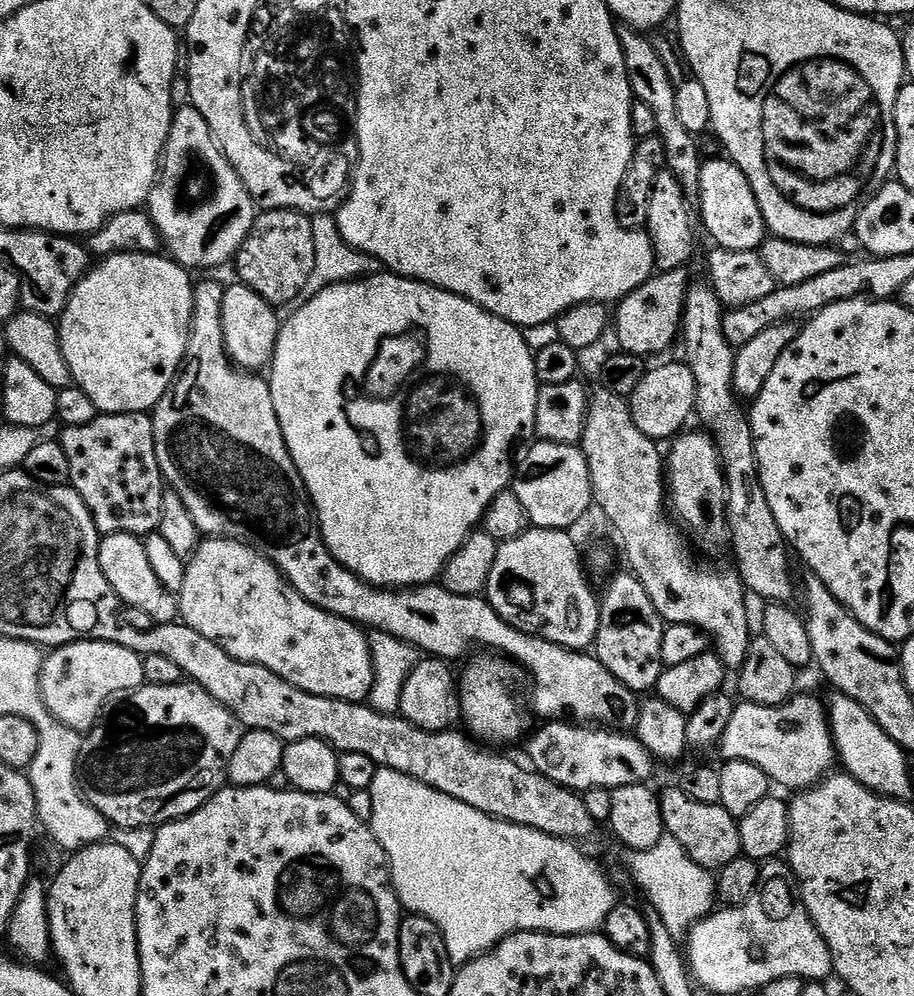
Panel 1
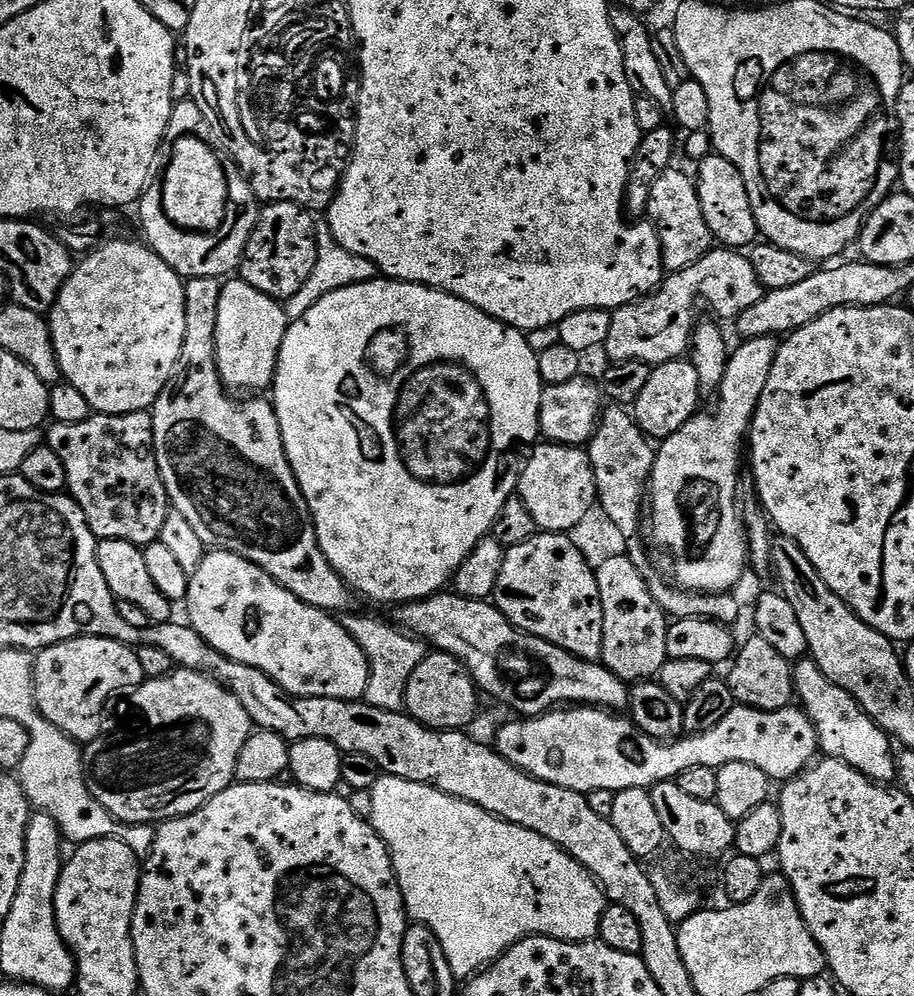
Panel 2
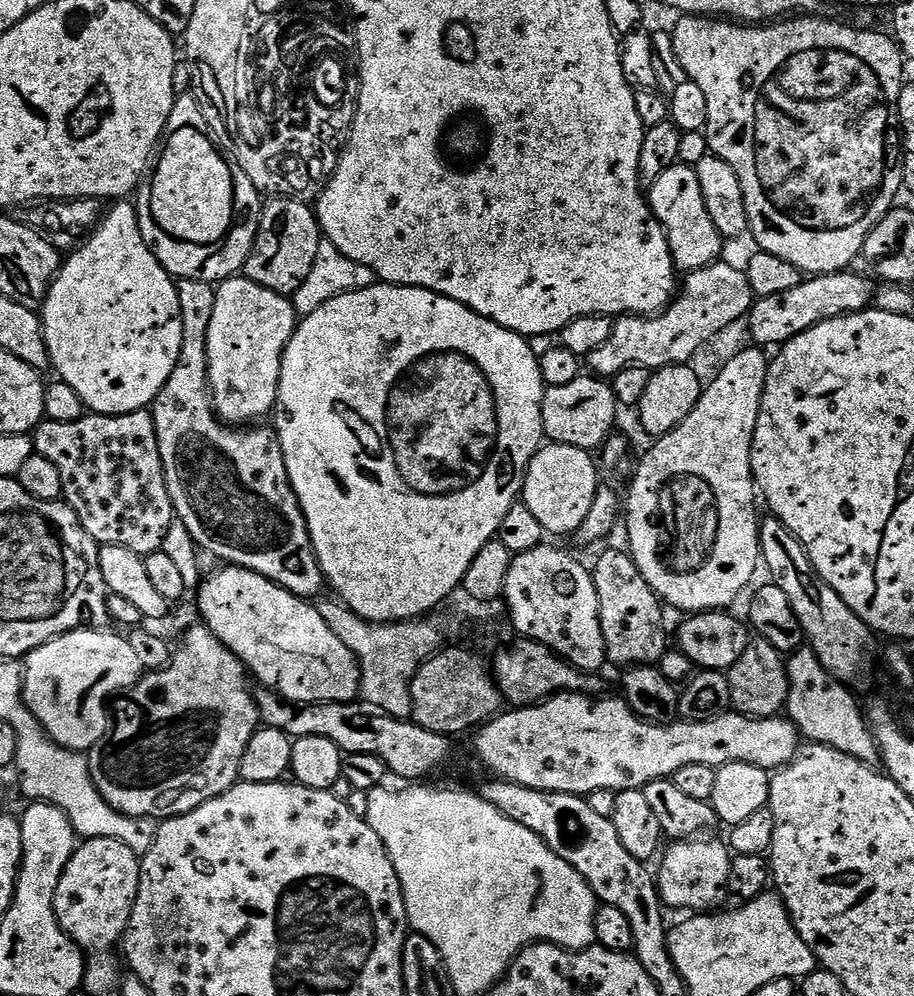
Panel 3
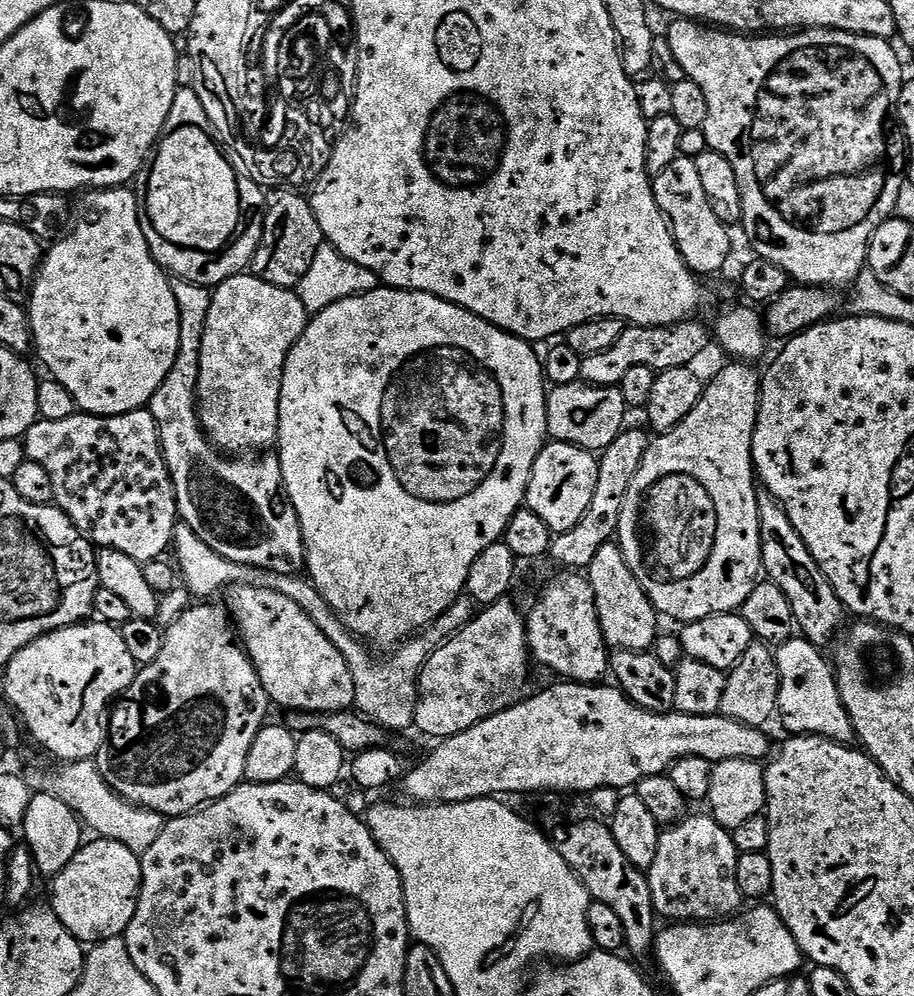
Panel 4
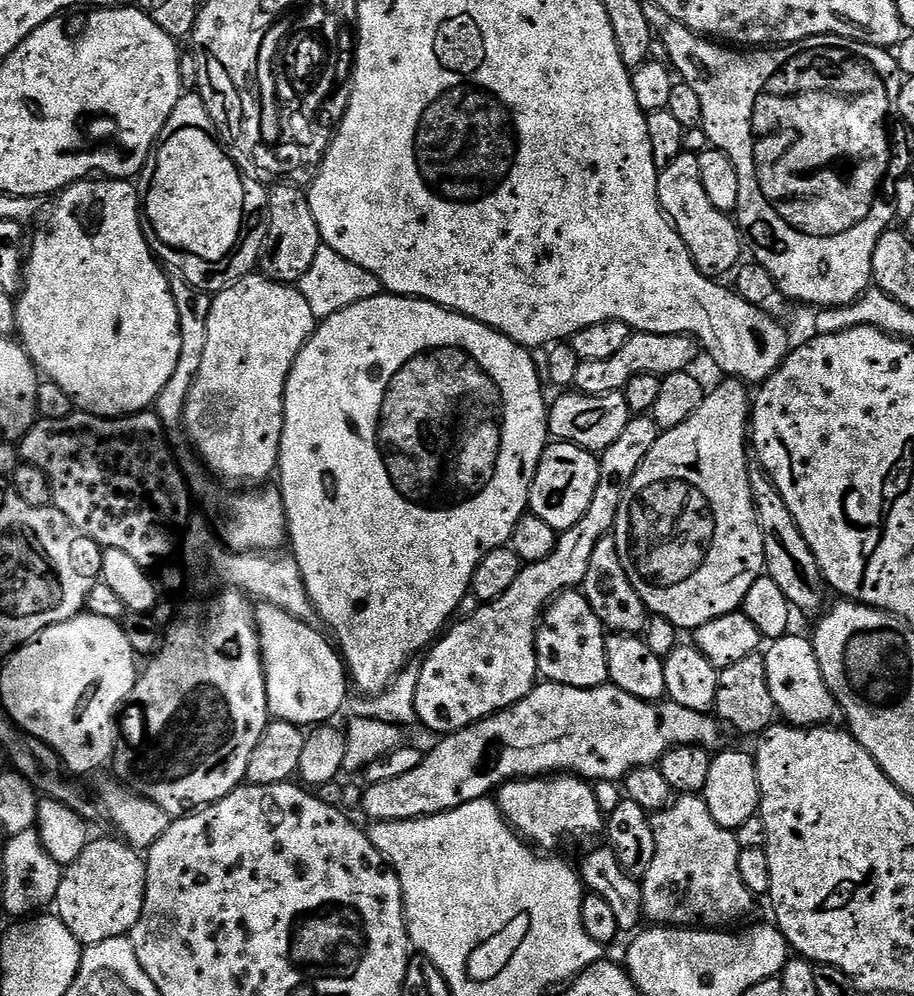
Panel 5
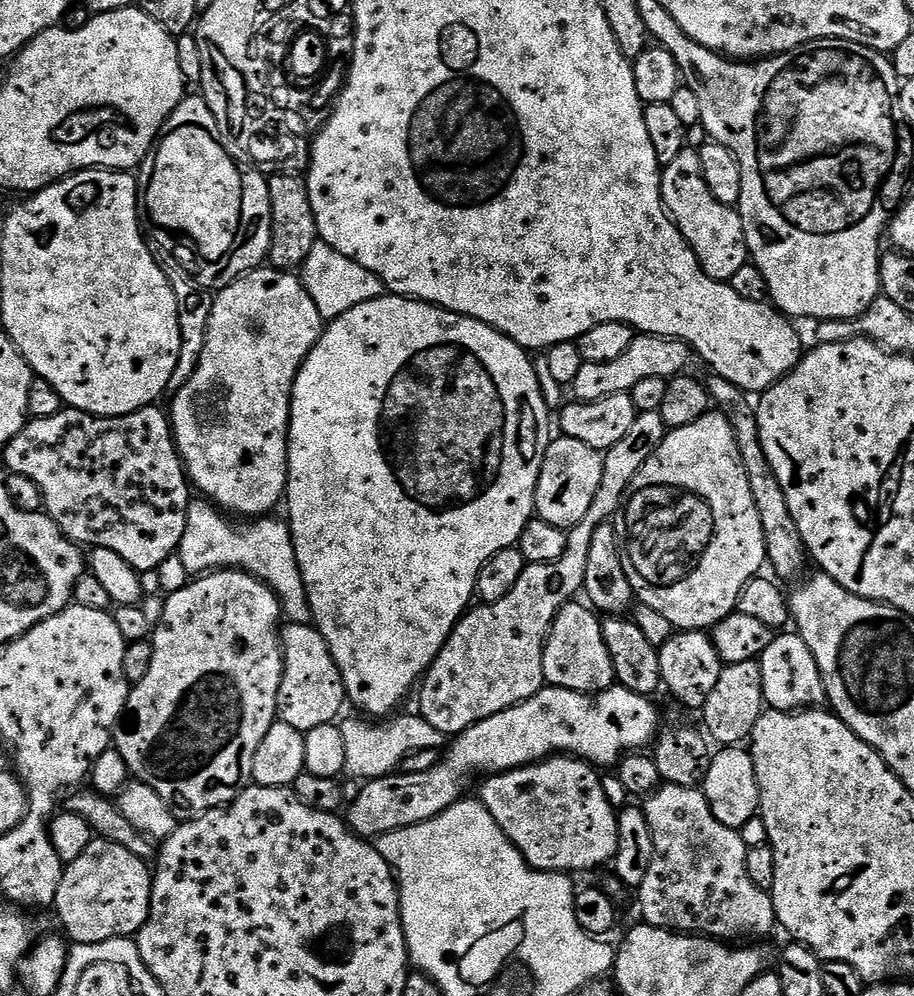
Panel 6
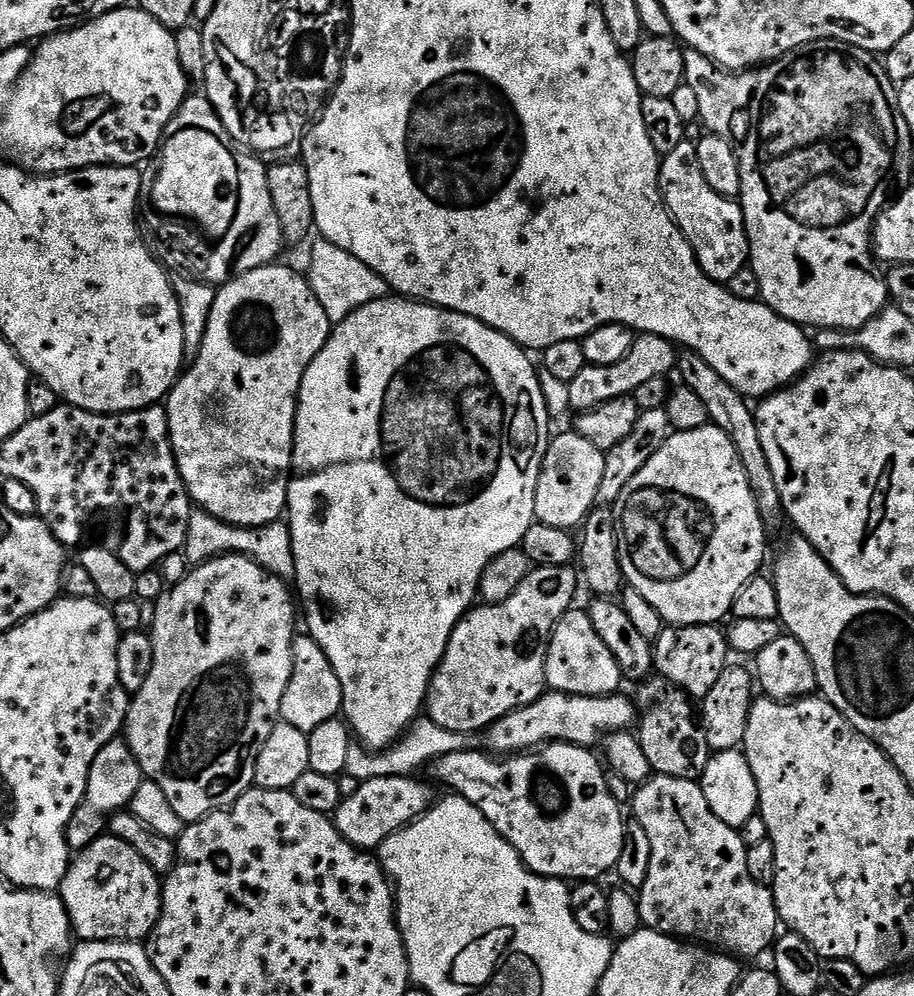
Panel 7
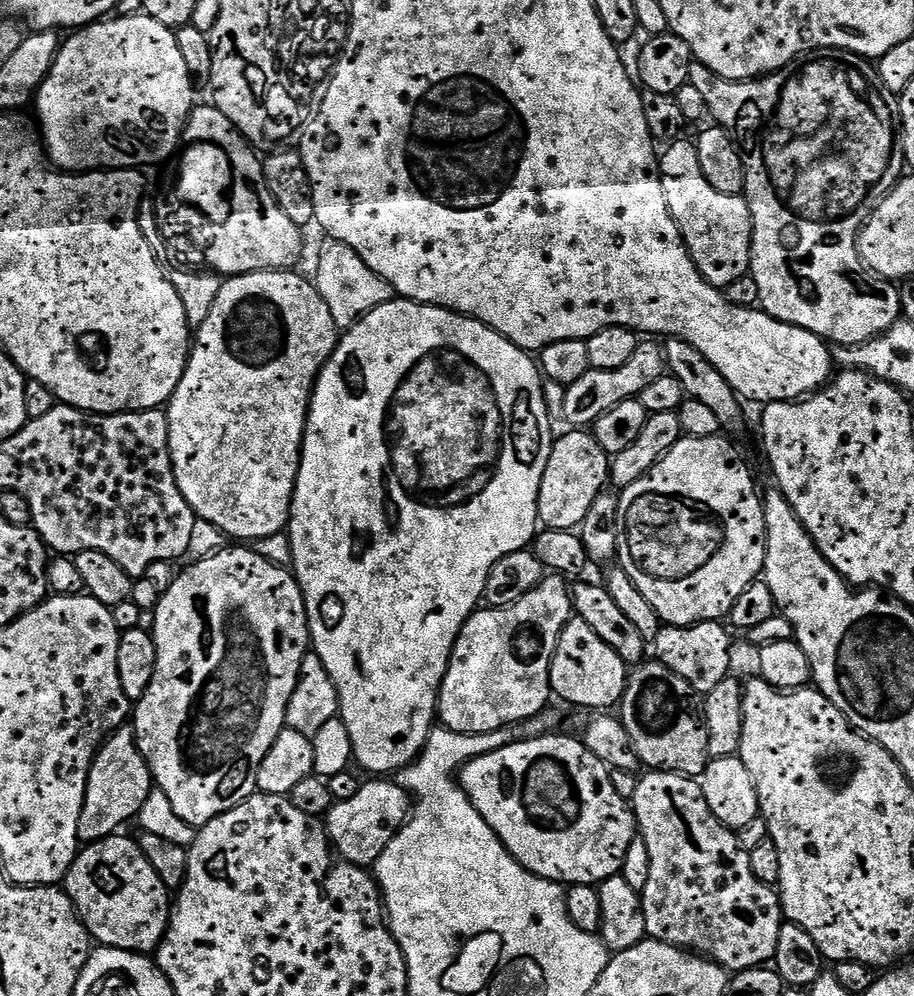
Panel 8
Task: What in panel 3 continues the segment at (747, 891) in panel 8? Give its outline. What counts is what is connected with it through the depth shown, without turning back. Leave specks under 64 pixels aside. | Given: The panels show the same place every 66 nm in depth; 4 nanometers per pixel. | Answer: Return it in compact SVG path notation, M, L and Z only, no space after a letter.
M716 834L692 836L689 840L669 843L663 849L659 857L660 872L657 871L655 877L656 889L660 892L665 909L681 908L684 914L712 914L723 905L720 903L724 899L729 899L728 883L733 853L721 837L719 840L712 835Z

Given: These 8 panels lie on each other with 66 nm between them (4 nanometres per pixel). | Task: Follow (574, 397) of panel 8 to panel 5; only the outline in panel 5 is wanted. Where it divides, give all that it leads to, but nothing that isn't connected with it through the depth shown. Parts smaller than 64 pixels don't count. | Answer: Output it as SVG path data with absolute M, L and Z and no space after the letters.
M636 332L614 354L614 358L606 358L606 362L580 362L578 371L574 373L574 388L577 392L585 392L588 396L619 392L634 378L634 374L654 374L661 378L670 374L687 372L693 366L696 355L701 355L702 349L692 336L671 336L670 334L650 334Z

